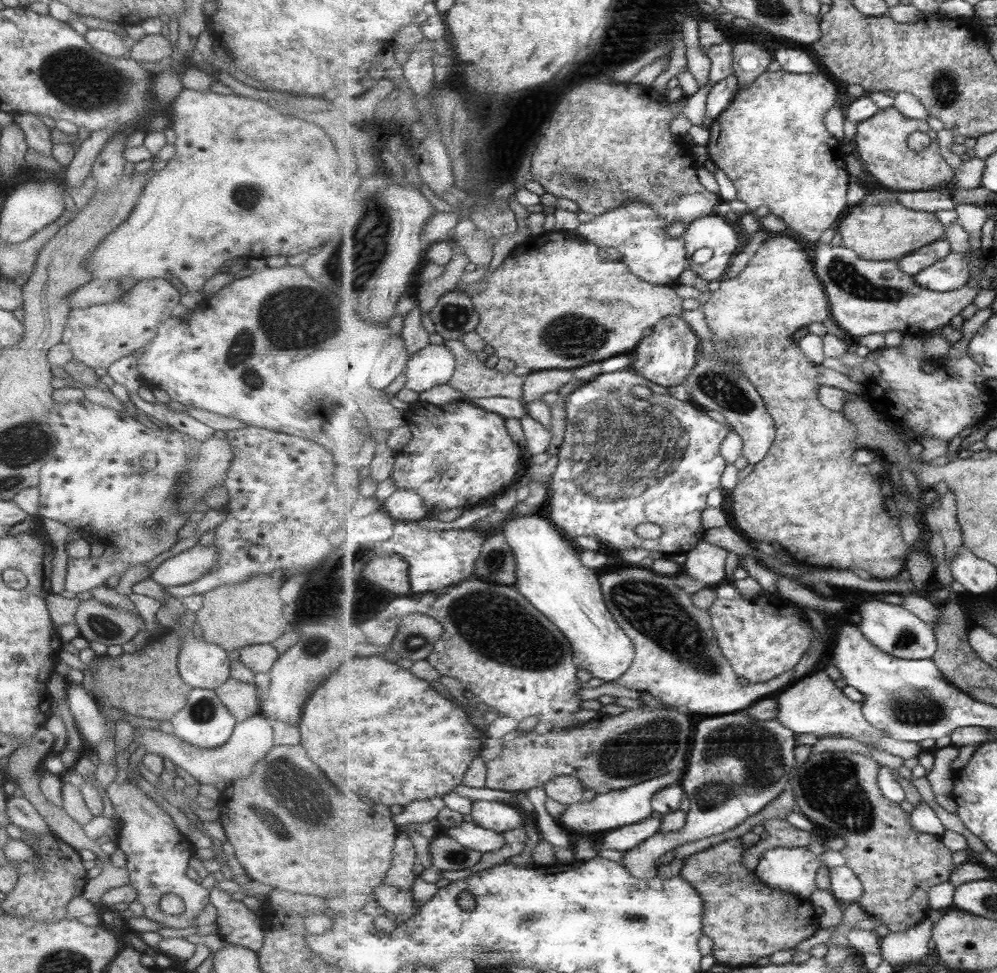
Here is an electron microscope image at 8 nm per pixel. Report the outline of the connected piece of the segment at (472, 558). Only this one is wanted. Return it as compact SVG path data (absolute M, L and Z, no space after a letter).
M396 521L394 535L381 543L376 555L399 554L409 562L409 576L413 592L431 592L441 588L455 588L457 584L475 576L476 562L481 556L486 539L473 530L449 529L427 531L416 521Z

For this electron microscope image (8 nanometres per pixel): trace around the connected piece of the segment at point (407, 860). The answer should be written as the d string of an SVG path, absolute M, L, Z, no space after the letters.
M401 832L394 850L394 864L389 869L384 883L411 891L417 877L413 874L413 864L417 862L415 858L417 858L417 850L411 843L411 838Z

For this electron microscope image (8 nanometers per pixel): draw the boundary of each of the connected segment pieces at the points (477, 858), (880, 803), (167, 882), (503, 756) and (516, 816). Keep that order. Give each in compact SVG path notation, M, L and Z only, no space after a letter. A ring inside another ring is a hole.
M437 836L429 843L432 864L439 870L465 870L479 864L484 853L463 846L451 836Z
M850 751L816 753L799 766L791 778L798 806L807 818L835 836L841 836L846 845L840 850L846 865L855 871L864 886L858 903L871 917L888 926L891 933L905 932L927 918L930 909L931 888L947 882L957 867L953 864L953 852L943 844L943 838L935 834L923 834L913 830L912 813L905 812L899 803L883 796L879 788L881 766L873 758Z
M131 780L109 783L105 788L107 798L118 818L116 846L126 856L125 869L129 873L127 885L136 890L135 901L144 907L144 917L162 922L169 928L194 926L195 918L208 903L208 888L203 888L185 875L189 858L194 848L181 834L159 803L154 802ZM163 894L176 894L184 902L183 914L163 914L158 909L158 900Z
M642 706L642 709L629 709L617 716L598 716L582 723L572 730L564 732L548 731L537 735L533 731L521 732L511 741L505 742L503 751L488 762L488 777L486 787L493 790L506 790L512 793L529 791L533 788L544 787L555 777L574 776L580 778L585 788L591 789L596 795L612 790L623 790L659 778L671 772L682 773L688 765L693 734L693 713L682 714L677 708L661 706L652 709Z
M474 801L471 816L475 824L487 827L495 832L507 833L508 830L525 826L525 818L513 804L503 804L495 801Z

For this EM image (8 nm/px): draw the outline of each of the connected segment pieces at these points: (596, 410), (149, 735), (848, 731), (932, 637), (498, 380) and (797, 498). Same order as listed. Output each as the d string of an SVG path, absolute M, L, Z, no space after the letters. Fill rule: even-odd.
M633 370L600 373L597 376L599 376L597 380L593 380L589 384L583 384L583 388L579 388L579 390L575 390L575 392L571 392L569 396L566 396L567 428L565 440L557 454L560 458L558 469L554 472L549 489L547 489L548 494L551 496L550 518L569 539L573 540L577 536L583 535L597 536L599 542L612 550L612 554L633 548L660 552L665 557L669 557L677 554L683 555L695 550L695 546L699 546L699 542L705 538L706 527L703 526L702 516L708 509L707 496L715 488L721 489L721 476L723 476L728 462L721 454L720 448L725 437L733 430L730 427L731 424L729 422L725 424L716 422L711 416L707 416L703 408L695 406L690 400L681 401L673 398L666 386L651 382L648 378L635 373ZM643 522L657 524L663 530L662 535L657 539L643 539L637 536L635 528L639 524L643 524Z
M255 714L242 721L237 721L229 738L215 748L202 749L183 742L178 736L167 734L159 729L138 728L140 736L133 742L145 746L147 753L167 757L174 765L180 766L200 784L222 784L229 786L232 782L245 778L254 766L272 749L272 727L267 724L265 716Z
M820 667L819 670L802 679L783 690L777 698L777 704L780 705L777 721L782 722L795 733L814 734L818 738L825 736L853 738L868 747L876 746L877 749L899 756L902 760L917 759L921 756L921 752L925 751L918 742L893 738L885 730L873 726L862 715L861 704L850 700L839 686L835 686L835 681L827 675L824 668Z
M873 598L873 600L856 602L854 609L861 616L859 630L881 650L895 655L897 658L909 660L932 659L937 652L938 640L934 628L913 612L906 610L903 604L890 604L885 600Z
M463 340L444 341L454 353L458 366L449 386L463 394L463 400L505 397L522 399L528 375L499 372L487 368L479 356L467 348Z
M776 234L773 235L765 244L759 249L759 252L751 259L749 266L737 278L729 280L722 280L721 288L715 292L710 293L710 298L705 304L705 314L707 322L712 330L712 340L709 345L702 346L702 354L711 354L717 359L721 359L723 363L735 363L739 365L740 370L744 375L756 386L759 394L762 394L764 401L767 405L767 412L775 419L776 424L776 439L774 445L771 447L770 453L757 464L752 472L736 487L731 490L732 492L732 507L733 507L733 525L735 528L749 541L763 541L768 544L780 544L783 551L796 561L802 564L823 568L823 569L838 569L847 570L865 569L865 572L879 580L887 581L897 579L906 569L907 559L909 558L909 551L911 544L905 542L903 538L903 530L899 524L895 524L887 512L885 506L885 496L883 496L883 476L873 474L867 465L858 463L855 459L855 453L860 449L858 443L858 426L841 411L831 410L823 404L820 399L820 388L822 385L819 383L819 364L812 362L805 356L805 352L799 348L799 342L795 338L795 334L799 332L799 328L805 328L813 322L825 322L825 318L831 318L832 308L830 307L829 295L827 294L826 287L823 286L822 280L818 277L818 272L815 268L815 262L811 262L811 258L807 256L807 252L803 250L803 246L799 244L799 239L793 236L785 236Z

